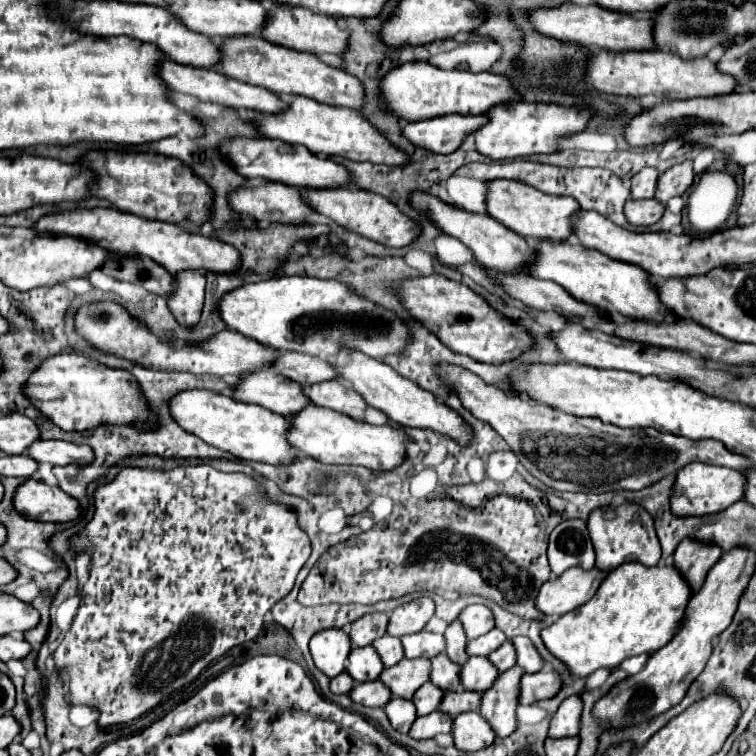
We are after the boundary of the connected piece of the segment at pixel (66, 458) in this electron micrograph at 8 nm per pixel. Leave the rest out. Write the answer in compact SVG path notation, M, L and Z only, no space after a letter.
M36 441L28 453L38 463L52 463L52 465L90 465L94 461L94 453L88 445L68 443L68 441Z

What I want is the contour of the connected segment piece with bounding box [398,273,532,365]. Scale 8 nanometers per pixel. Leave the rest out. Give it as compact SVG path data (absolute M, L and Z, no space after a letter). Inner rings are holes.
M432 273L428 277L408 279L398 285L398 295L412 317L428 327L446 347L480 363L500 365L506 361L514 361L532 345L530 333L526 329L512 323L504 313L492 309L478 293L474 293L464 283L450 281L444 275Z

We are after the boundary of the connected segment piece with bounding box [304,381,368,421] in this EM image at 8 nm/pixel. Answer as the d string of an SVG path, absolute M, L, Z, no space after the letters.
M328 381L328 383L306 387L304 393L310 397L314 405L328 407L356 421L364 421L364 411L368 403L350 385L344 385L340 381Z

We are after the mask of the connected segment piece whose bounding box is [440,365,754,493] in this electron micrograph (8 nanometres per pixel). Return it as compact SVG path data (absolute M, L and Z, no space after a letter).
M440 365L464 407L476 417L490 423L498 435L506 439L520 463L546 487L556 491L582 491L582 493L606 493L606 491L638 491L666 475L676 475L684 465L692 461L708 465L724 465L736 471L754 467L746 457L734 455L720 441L712 439L684 439L672 433L656 429L620 429L616 425L604 425L596 417L576 417L564 411L552 409L544 403L520 399L504 393L496 385L484 383L478 375L454 367Z

